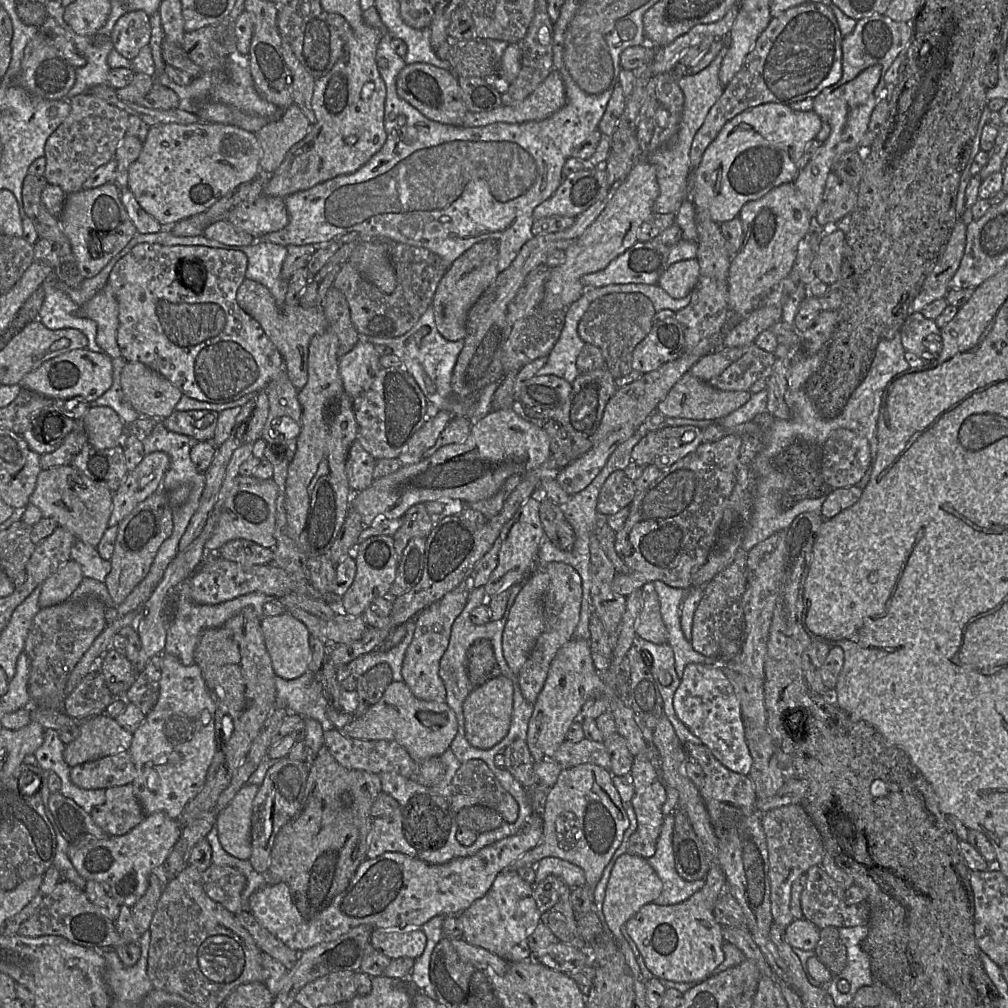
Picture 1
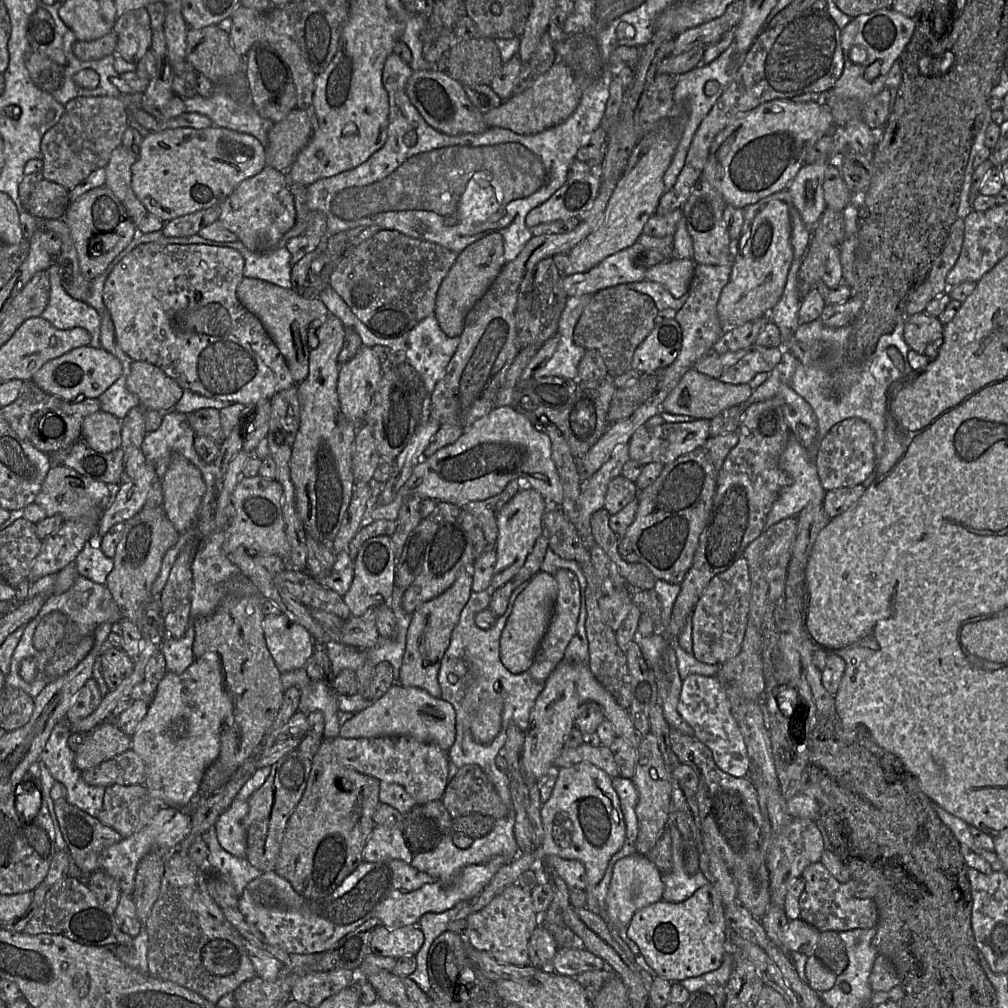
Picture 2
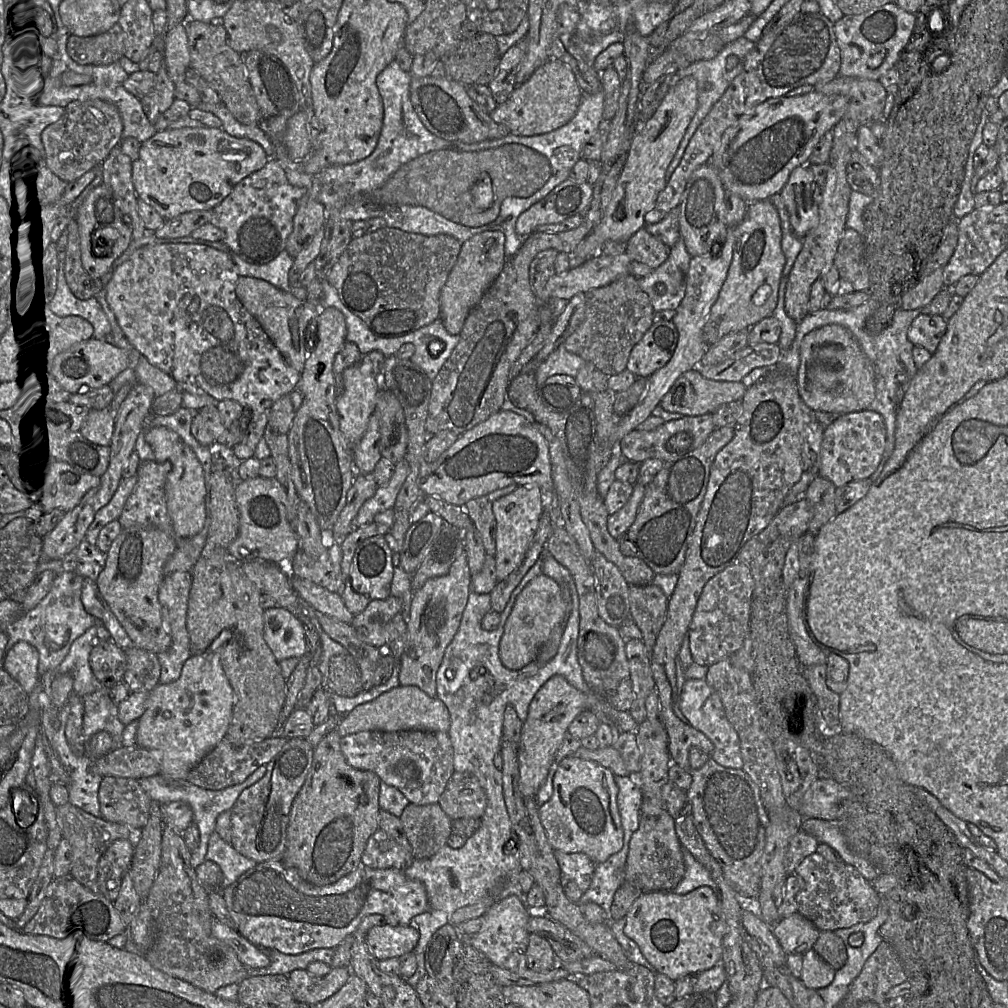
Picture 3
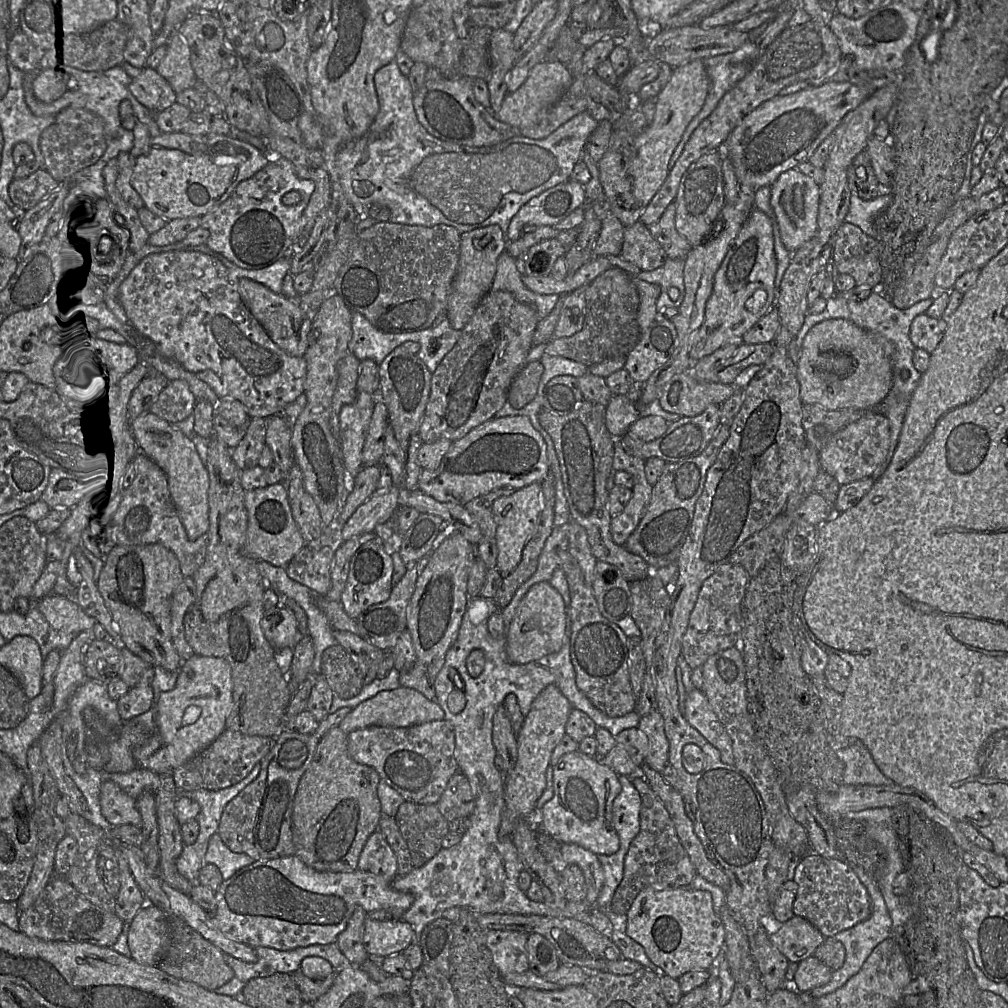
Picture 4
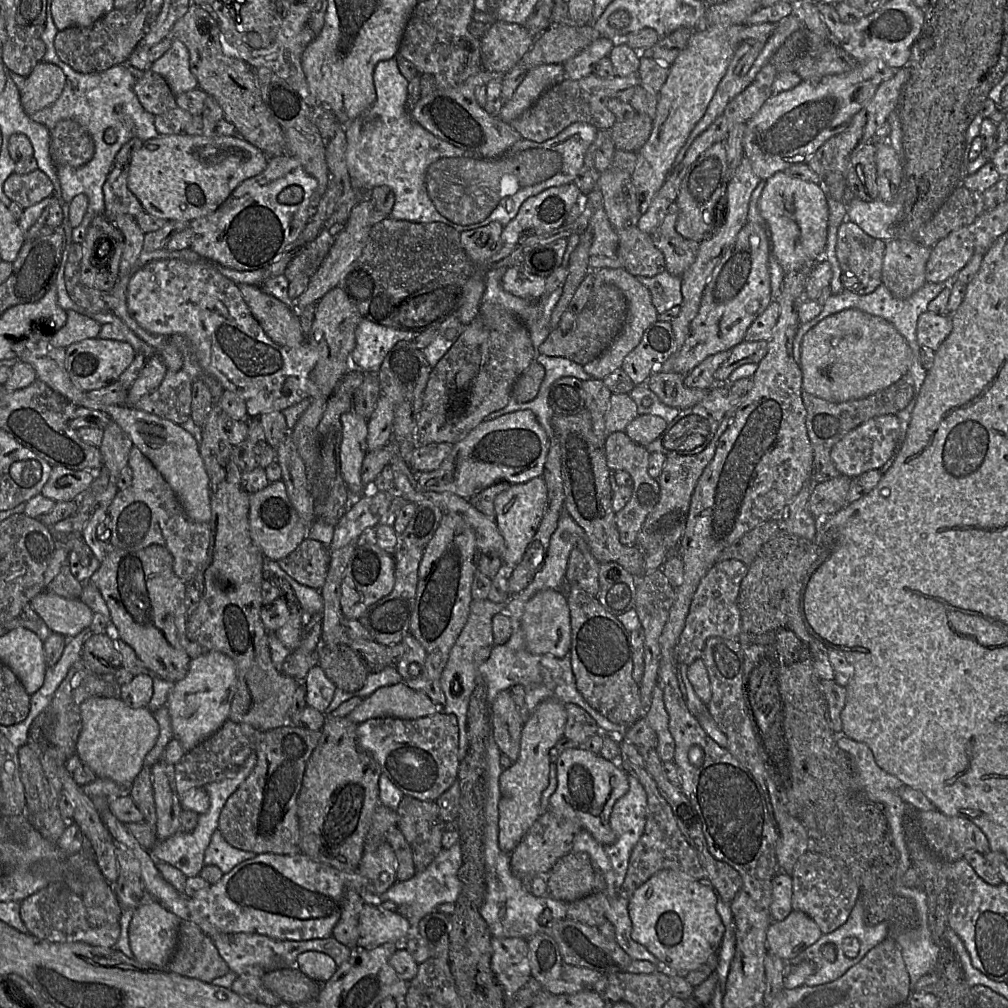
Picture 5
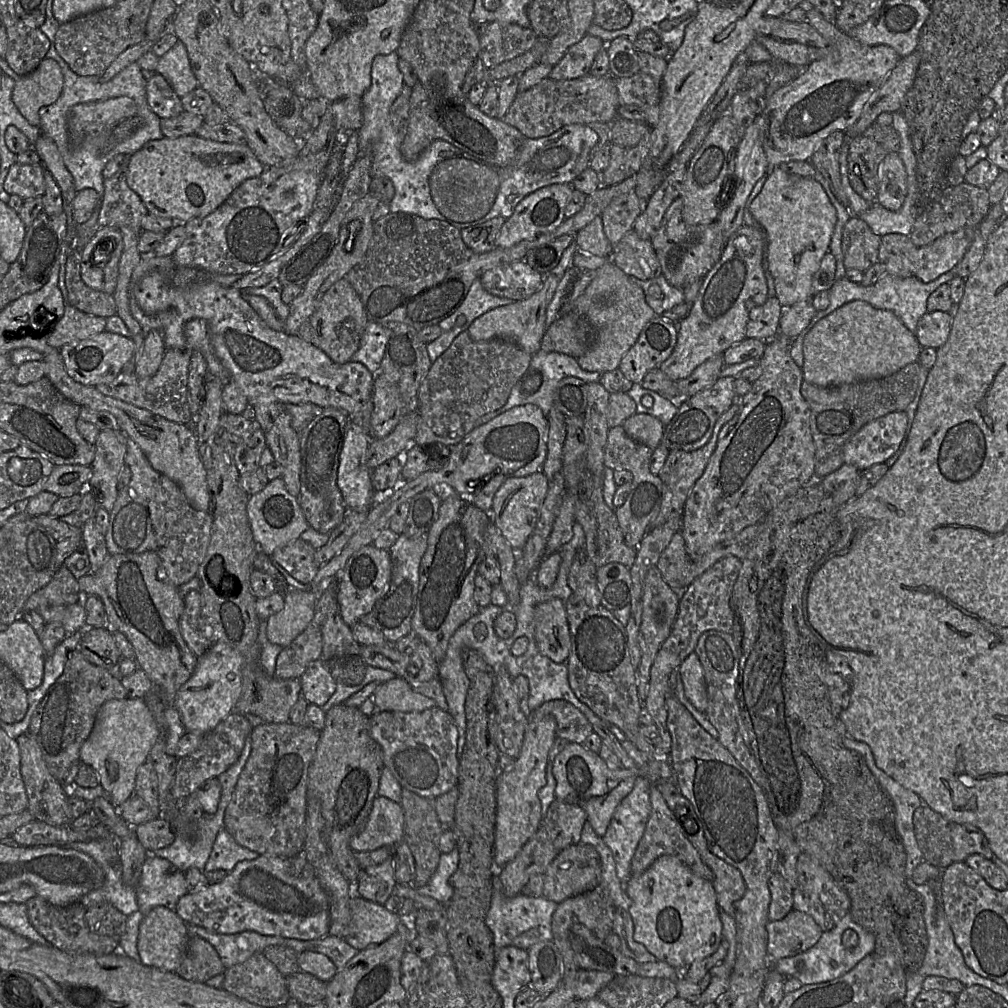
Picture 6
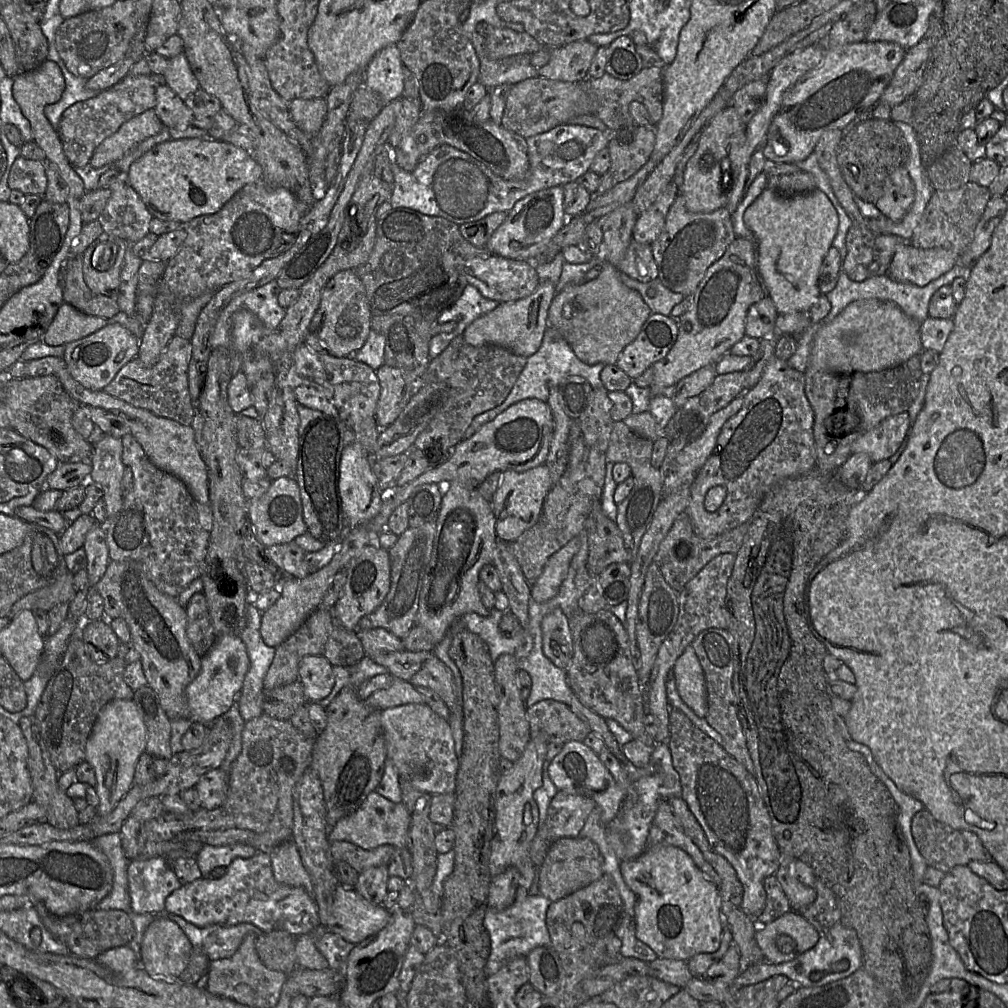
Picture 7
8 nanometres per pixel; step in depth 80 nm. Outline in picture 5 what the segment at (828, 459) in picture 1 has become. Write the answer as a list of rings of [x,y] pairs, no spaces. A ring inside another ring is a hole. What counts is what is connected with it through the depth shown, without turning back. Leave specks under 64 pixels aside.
[[[895,414],[873,417],[848,432],[831,450],[831,459],[841,475],[849,478],[881,469],[890,459],[898,442],[900,422]]]

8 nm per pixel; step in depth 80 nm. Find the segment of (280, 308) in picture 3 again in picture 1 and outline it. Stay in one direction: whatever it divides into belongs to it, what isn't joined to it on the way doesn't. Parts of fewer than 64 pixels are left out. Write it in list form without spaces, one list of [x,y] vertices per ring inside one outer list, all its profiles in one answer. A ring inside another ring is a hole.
[[[245,278],[237,290],[239,306],[261,325],[265,334],[280,352],[284,360],[284,370],[297,390],[302,389],[308,379],[309,344],[314,336],[328,329],[328,322],[322,307],[305,308],[300,304],[280,305],[268,290],[259,282]]]

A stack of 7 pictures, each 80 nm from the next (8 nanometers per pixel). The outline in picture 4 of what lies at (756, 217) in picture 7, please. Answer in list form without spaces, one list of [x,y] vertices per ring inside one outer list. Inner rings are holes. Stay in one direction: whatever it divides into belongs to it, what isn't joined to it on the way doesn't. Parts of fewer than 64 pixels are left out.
[[[794,168],[783,172],[770,190],[770,204],[779,225],[781,240],[785,248],[794,253],[817,233],[820,185]]]

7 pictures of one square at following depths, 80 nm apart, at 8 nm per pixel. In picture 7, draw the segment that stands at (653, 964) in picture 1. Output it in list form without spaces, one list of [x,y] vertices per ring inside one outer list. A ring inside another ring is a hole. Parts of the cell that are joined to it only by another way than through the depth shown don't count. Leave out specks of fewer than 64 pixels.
[[[653,846],[646,848],[644,852],[638,857],[630,860],[623,860],[620,862],[620,870],[625,884],[636,896],[635,903],[635,918],[636,918],[636,937],[638,940],[648,945],[659,958],[670,960],[684,960],[688,961],[698,953],[712,953],[715,952],[721,943],[721,936],[725,925],[721,909],[718,887],[711,882],[704,874],[697,868],[691,857],[682,849],[675,846]]]

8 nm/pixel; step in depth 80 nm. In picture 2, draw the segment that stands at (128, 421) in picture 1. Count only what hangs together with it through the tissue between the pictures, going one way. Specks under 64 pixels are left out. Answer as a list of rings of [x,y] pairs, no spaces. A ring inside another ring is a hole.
[[[123,368],[119,378],[98,397],[100,410],[111,413],[122,420],[128,412],[141,405],[137,395],[130,392],[127,388],[127,377],[129,372]]]

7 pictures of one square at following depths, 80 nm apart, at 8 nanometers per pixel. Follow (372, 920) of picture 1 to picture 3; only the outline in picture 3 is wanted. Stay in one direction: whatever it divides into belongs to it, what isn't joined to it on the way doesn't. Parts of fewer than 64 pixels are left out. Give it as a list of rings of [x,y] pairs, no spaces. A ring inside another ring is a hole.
[[[281,860],[257,863],[235,882],[221,889],[235,929],[248,941],[261,949],[276,949],[282,953],[300,954],[317,948],[335,948],[345,936],[358,928],[362,919],[370,914],[381,914],[390,925],[412,924],[412,919],[428,909],[425,886],[409,879],[403,870],[374,869],[360,865],[335,883],[316,886],[303,880],[297,870],[287,867]]]

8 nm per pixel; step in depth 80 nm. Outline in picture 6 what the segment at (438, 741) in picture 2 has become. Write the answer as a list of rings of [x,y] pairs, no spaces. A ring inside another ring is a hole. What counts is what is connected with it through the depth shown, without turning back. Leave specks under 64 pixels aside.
[[[394,677],[381,683],[358,708],[369,718],[381,712],[420,712],[435,707],[435,702],[415,692],[402,677]]]

